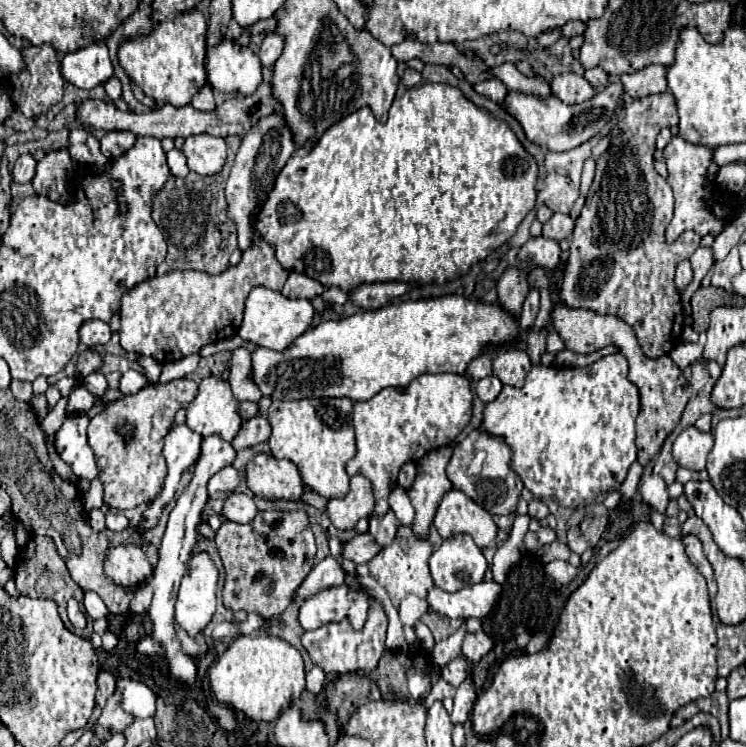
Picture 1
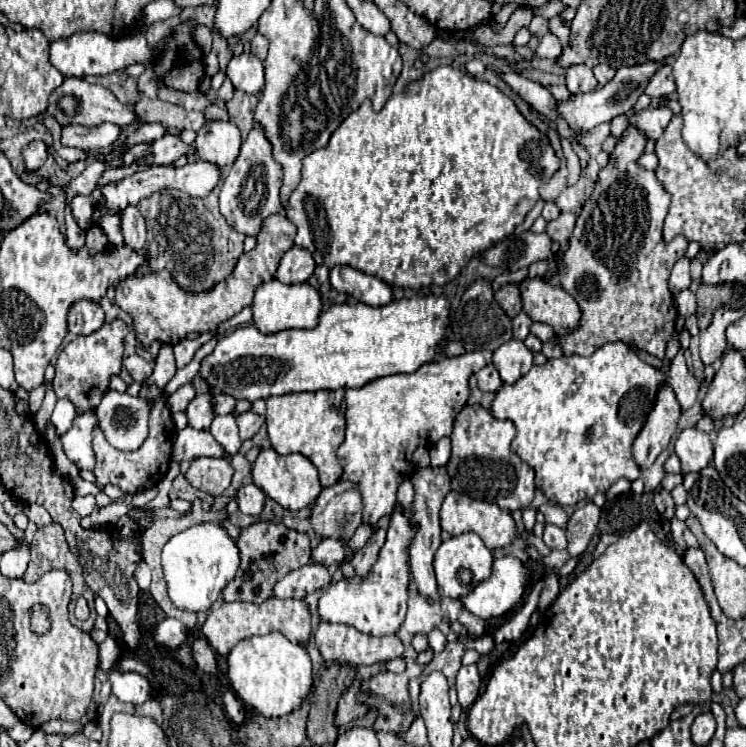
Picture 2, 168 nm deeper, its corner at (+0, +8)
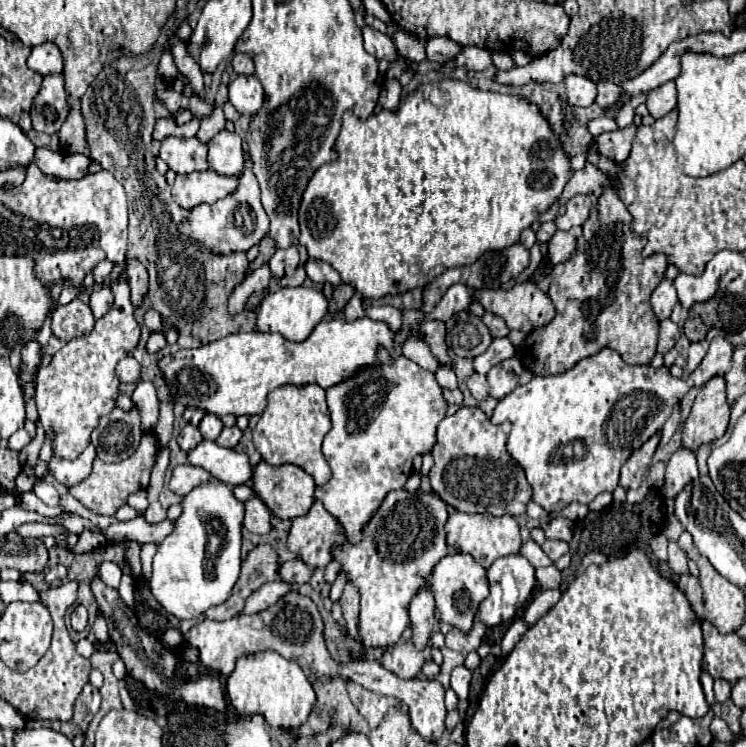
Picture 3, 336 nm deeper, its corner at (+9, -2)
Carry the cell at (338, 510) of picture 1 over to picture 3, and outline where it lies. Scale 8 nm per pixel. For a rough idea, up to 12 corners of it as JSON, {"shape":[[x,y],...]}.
{"shape":[[316,501],[292,521],[288,549],[324,569],[336,539],[340,521]]}

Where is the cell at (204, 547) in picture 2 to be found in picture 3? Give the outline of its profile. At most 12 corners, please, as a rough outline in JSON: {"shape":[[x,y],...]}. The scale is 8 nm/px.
{"shape":[[220,481],[182,501],[150,587],[178,619],[228,599],[244,507]]}

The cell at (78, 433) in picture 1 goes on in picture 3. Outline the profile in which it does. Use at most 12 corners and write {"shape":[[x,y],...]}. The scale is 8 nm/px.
{"shape":[[88,443],[78,459],[50,459],[52,477],[66,485],[82,483],[96,457]]}

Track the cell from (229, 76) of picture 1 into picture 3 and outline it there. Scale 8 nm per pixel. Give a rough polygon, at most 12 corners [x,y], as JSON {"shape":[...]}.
{"shape":[[238,75],[228,99],[242,115],[254,115],[264,91],[254,75]]}

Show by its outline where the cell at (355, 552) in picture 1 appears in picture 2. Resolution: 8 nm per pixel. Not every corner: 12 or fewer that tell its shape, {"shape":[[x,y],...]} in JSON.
{"shape":[[321,539],[311,551],[311,561],[331,567],[347,555],[347,545]]}

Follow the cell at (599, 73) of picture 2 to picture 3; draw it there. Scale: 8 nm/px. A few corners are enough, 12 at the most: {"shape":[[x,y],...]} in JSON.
{"shape":[[598,81],[596,103],[602,109],[618,101],[620,89]]}

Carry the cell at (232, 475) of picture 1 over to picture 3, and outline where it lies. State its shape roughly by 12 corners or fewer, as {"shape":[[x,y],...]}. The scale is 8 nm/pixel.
{"shape":[[180,465],[172,471],[170,491],[184,497],[210,483],[202,467]]}

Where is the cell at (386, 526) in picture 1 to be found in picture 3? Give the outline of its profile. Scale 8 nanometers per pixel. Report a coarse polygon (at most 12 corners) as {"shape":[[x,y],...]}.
{"shape":[[352,583],[344,587],[340,603],[350,637],[356,633],[360,591]]}

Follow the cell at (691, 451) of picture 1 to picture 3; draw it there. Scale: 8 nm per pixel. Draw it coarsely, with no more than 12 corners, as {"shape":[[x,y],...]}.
{"shape":[[680,447],[666,467],[666,497],[698,479],[694,451]]}

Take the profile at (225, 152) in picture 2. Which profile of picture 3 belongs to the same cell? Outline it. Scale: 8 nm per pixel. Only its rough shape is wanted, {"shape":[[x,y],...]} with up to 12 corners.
{"shape":[[220,131],[208,143],[208,163],[218,175],[238,175],[242,139]]}

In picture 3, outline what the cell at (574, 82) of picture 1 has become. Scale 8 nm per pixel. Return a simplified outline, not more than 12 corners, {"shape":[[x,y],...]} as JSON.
{"shape":[[568,75],[566,101],[590,107],[596,99],[596,85],[578,75]]}

